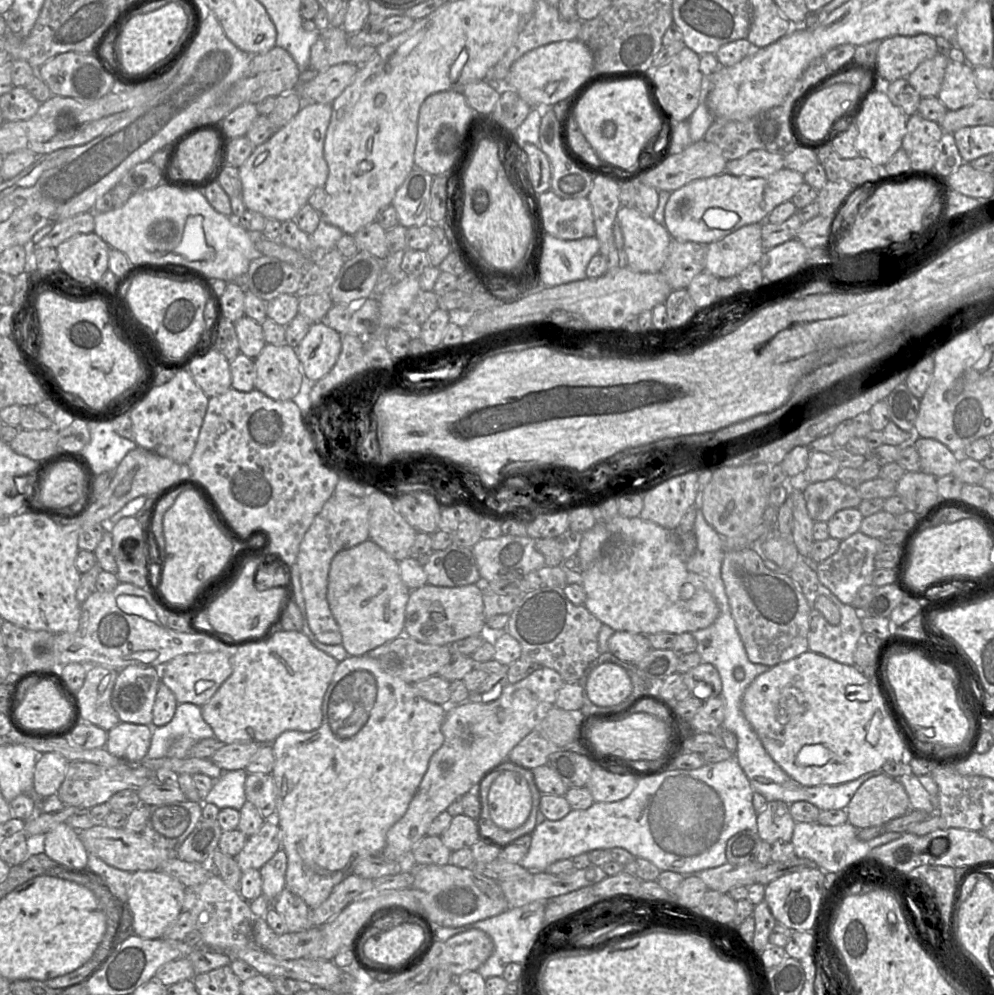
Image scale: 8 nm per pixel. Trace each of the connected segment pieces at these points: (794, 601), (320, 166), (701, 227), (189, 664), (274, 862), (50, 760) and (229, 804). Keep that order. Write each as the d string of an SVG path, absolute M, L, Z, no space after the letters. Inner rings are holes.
M758 549L726 551L721 577L735 626L748 659L772 668L808 651L811 609L789 573L768 569Z
M304 102L298 113L263 144L256 146L248 159L238 167L243 202L247 210L258 212L266 219L280 222L292 220L308 202L316 188L324 187L328 165L324 158L324 142L332 115L332 104Z
M786 168L763 178L737 177L724 172L693 180L671 192L664 210L666 229L673 240L709 245L743 226L762 224L777 206L791 201L803 183L802 174Z
M228 651L179 655L160 670L161 683L170 689L178 704L189 702L200 707L210 700L231 673L231 655Z
M281 848L259 870L262 878L262 895L274 902L285 888L287 855Z
M57 752L40 754L35 764L34 791L42 798L56 794L64 781L68 761Z
M245 769L223 772L203 797L202 803L213 803L220 809L234 808L239 811L247 801L244 788L247 775Z

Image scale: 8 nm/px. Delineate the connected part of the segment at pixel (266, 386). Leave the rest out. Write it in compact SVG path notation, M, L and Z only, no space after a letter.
M286 343L265 344L254 359L254 389L276 401L292 400L302 380L295 349Z

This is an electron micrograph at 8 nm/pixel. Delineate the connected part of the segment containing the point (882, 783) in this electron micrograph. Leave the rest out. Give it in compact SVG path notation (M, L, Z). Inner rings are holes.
M881 774L865 781L846 808L848 822L857 829L880 826L909 812L909 797L896 779Z

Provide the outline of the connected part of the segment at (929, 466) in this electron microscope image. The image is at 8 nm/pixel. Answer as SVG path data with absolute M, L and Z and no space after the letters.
M915 436L911 442L919 455L920 471L936 478L952 473L958 454L932 438Z

